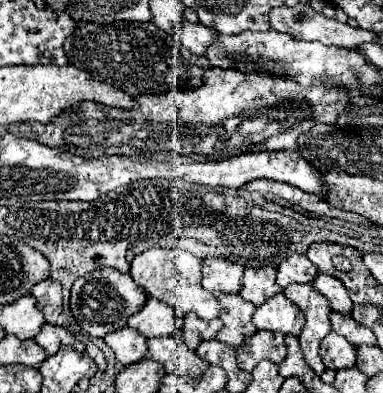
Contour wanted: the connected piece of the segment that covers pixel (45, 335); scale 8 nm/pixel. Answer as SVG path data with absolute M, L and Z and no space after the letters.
M43 324L39 336L35 336L35 342L51 356L55 354L61 346L73 346L77 352L85 352L85 344L75 340L65 328L55 326L55 324Z

